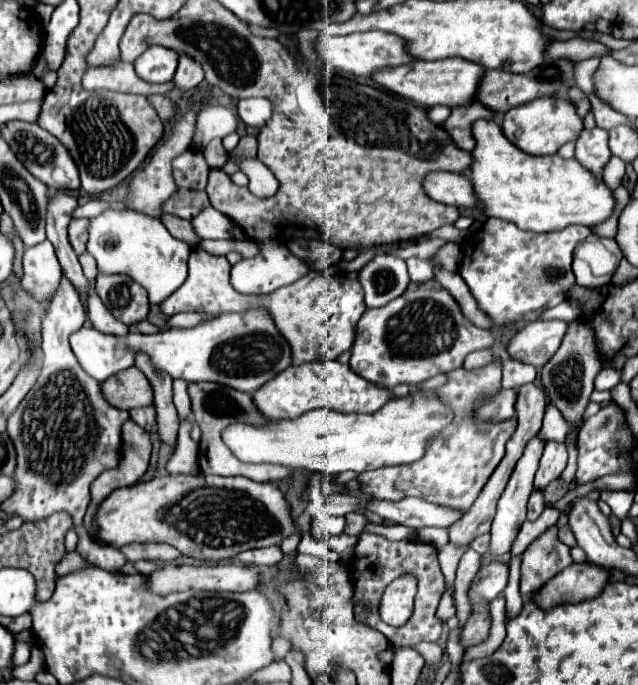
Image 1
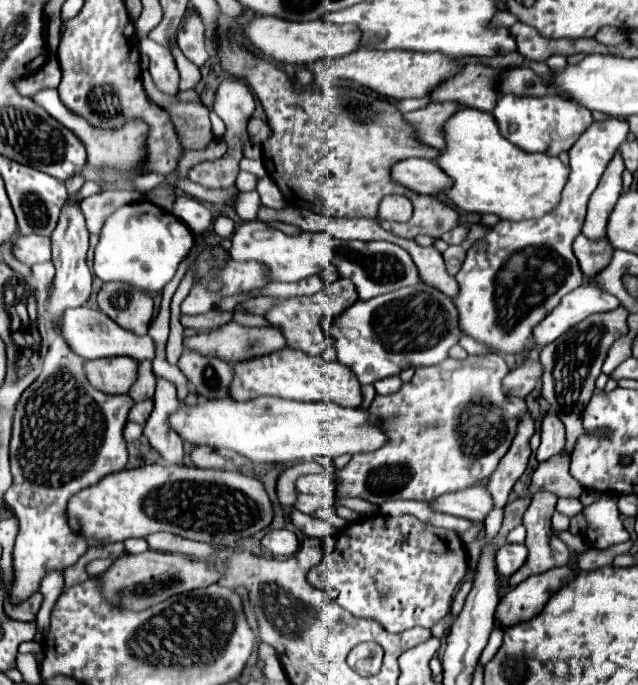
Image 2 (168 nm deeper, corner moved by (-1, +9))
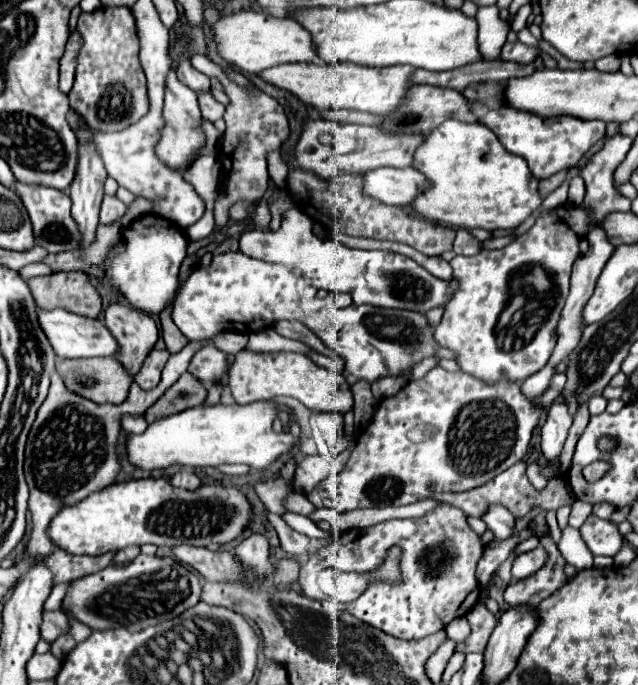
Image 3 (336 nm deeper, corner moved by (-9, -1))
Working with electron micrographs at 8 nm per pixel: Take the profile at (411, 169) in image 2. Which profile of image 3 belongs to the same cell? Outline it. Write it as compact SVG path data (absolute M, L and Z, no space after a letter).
M384 166L364 174L364 194L388 206L408 206L412 196L424 188L428 188L428 180L414 168Z

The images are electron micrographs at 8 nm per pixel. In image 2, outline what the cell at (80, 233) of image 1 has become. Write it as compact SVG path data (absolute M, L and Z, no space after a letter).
M106 190L100 194L94 194L86 200L80 202L80 210L86 218L86 228L90 234L98 234L100 226L104 222L104 216L112 214L114 210L118 210L120 206L128 204L128 202L138 202L144 200L144 194L140 192L118 192L118 190Z

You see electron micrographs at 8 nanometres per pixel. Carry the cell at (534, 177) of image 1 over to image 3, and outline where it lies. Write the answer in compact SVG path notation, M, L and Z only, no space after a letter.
M446 120L416 148L412 168L422 172L430 182L430 188L412 200L414 214L442 226L466 230L516 228L542 202L538 180L528 172L524 158L506 152L482 124Z

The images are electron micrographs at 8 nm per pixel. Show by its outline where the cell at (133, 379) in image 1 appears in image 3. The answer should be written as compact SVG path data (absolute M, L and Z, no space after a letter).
M94 356L94 358L68 358L68 360L56 360L56 372L62 376L66 388L86 400L92 400L96 404L104 404L104 402L112 402L112 404L120 404L126 400L128 396L128 388L132 384L132 378L128 376L128 372L124 372L124 368L120 366L120 362L112 356Z

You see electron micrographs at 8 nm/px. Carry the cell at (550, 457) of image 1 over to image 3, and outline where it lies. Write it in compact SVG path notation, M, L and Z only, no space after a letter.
M562 400L552 402L552 406L548 408L546 422L542 426L542 454L546 456L546 460L550 462L558 460L570 426L572 414L568 410L568 404Z

